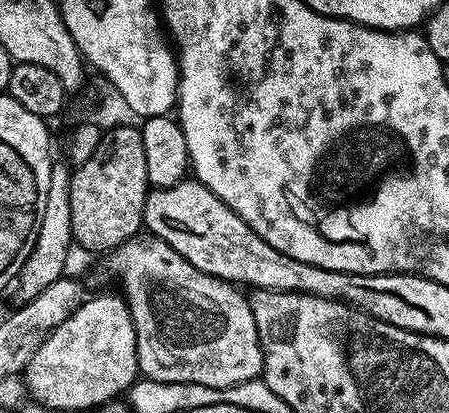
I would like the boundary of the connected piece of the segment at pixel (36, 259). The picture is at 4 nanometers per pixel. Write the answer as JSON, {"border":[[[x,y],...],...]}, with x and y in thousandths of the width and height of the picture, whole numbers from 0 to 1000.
{"border":[[[125,387],[109,414],[109,465],[100,470],[100,511],[91,521],[87,567],[78,581],[78,598],[60,622],[49,656],[38,673],[42,690],[42,729],[58,734],[73,726],[109,685],[143,668],[149,642],[149,610],[163,603],[158,569],[158,523],[154,521],[154,453],[158,450],[160,402],[147,387]]]}

